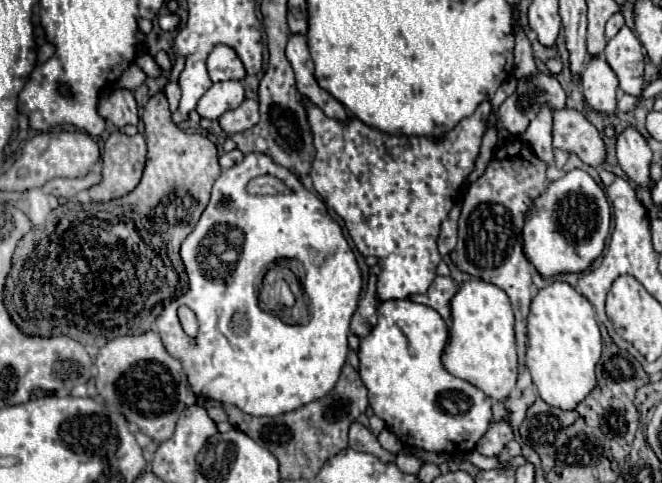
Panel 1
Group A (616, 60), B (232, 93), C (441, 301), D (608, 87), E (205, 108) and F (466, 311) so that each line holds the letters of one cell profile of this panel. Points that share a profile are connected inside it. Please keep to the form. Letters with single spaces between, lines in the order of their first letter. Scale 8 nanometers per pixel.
A
B E
C
D
F

